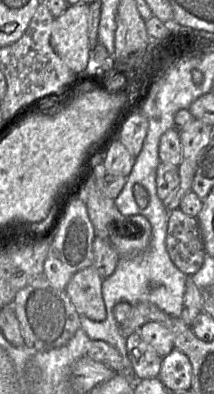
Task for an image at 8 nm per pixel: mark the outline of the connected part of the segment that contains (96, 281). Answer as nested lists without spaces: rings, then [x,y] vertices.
[[[91,266],[76,272],[68,282],[65,291],[80,316],[86,316],[96,322],[105,320],[103,280]]]

